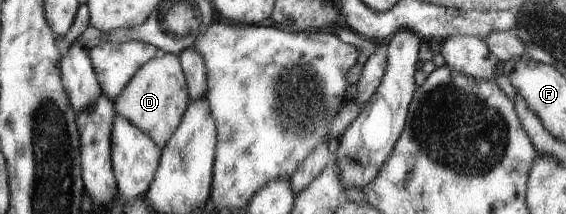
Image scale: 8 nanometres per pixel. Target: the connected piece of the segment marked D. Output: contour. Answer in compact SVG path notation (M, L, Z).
M161 54L151 58L131 76L114 99L114 110L146 133L161 149L180 122L190 99L184 73L176 54Z

